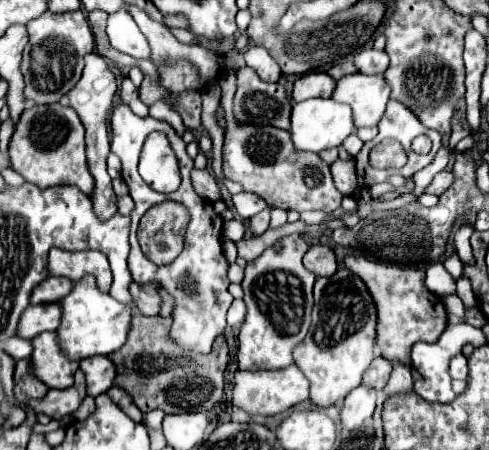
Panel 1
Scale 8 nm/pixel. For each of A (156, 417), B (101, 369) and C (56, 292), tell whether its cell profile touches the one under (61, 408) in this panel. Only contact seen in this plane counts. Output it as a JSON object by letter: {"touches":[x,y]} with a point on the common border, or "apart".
{"A":"apart","B":{"touches":[85,384]},"C":"apart"}

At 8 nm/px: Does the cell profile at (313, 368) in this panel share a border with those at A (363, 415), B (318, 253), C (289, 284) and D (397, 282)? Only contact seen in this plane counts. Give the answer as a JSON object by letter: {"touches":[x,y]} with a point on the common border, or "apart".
{"A":{"touches":[352,390]},"B":{"touches":[328,276]},"C":{"touches":[304,337]},"D":{"touches":[372,298]}}

